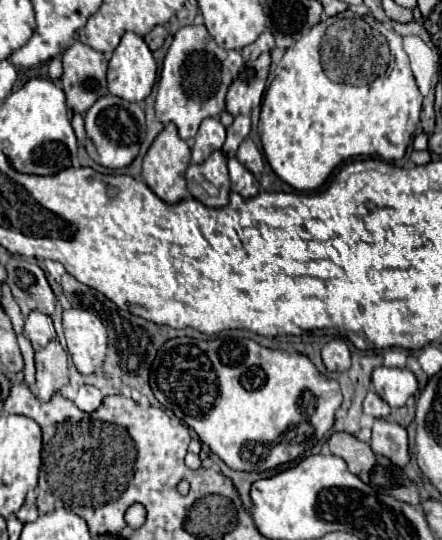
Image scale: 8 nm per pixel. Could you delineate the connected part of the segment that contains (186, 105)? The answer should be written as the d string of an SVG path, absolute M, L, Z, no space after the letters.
M205 25L181 27L165 55L155 113L161 123L175 123L181 139L195 137L199 125L207 117L219 117L225 109L225 95L235 75L243 67L243 57L239 51L227 51L215 43Z

